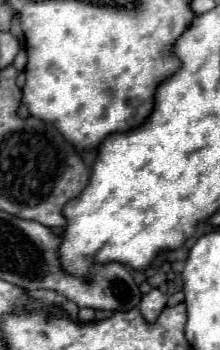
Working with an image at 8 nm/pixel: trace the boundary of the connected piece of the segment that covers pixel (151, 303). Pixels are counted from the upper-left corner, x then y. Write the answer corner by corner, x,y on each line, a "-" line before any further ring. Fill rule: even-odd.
151,288
151,292
143,296
139,310
147,322
155,322
157,316
161,314
161,310
165,308
165,304
167,304
167,294
163,294
157,288

